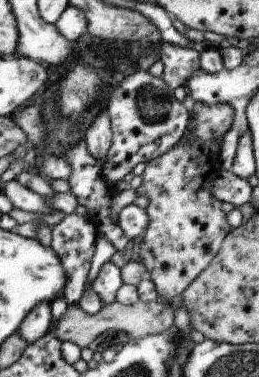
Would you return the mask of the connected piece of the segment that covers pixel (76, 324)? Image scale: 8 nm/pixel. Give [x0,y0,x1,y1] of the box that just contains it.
[48,300,173,349]

